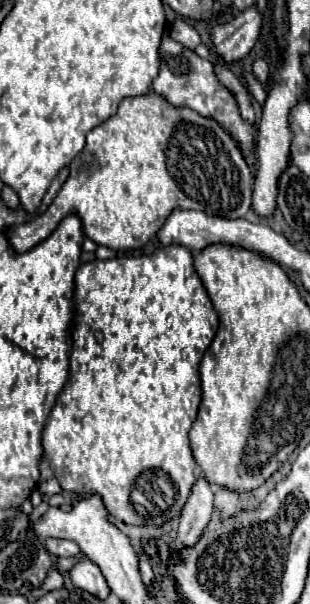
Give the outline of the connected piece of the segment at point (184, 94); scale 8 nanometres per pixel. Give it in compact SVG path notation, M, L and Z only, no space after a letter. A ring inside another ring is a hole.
M163 36L163 42L161 42L161 70L159 70L159 76L153 80L153 92L163 96L175 108L191 108L205 118L213 118L239 144L247 164L253 166L257 162L255 148L253 148L255 128L253 124L241 118L233 92L217 80L215 68L209 60L197 56L193 50L185 48L183 44L179 44L169 36Z

